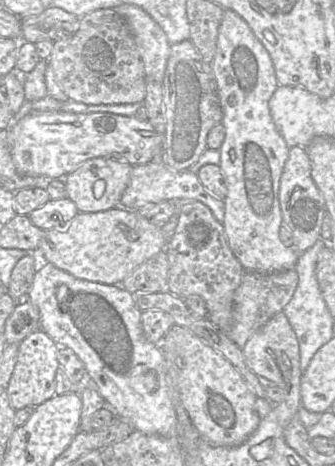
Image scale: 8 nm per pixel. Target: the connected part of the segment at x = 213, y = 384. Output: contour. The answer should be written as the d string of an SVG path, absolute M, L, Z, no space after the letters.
M174 325L159 343L161 350L174 349L183 360L179 373L180 398L200 437L215 446L234 447L245 442L261 418L255 409L254 392L235 367L189 329Z

